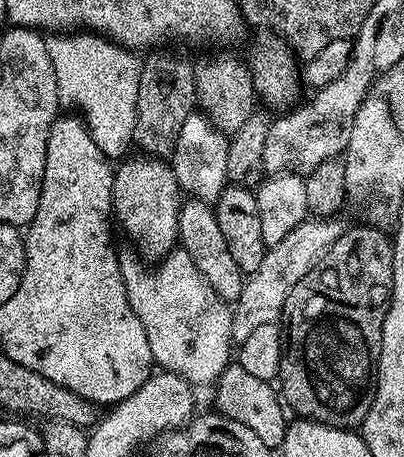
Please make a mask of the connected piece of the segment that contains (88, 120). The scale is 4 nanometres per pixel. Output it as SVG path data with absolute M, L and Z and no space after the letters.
M90 31L51 35L46 38L46 43L53 71L57 75L60 102L64 106L72 105L75 108L72 110L82 111L83 123L89 135L93 135L93 143L101 147L108 159L126 158L129 153L127 144L132 144L137 123L140 58L111 38Z

